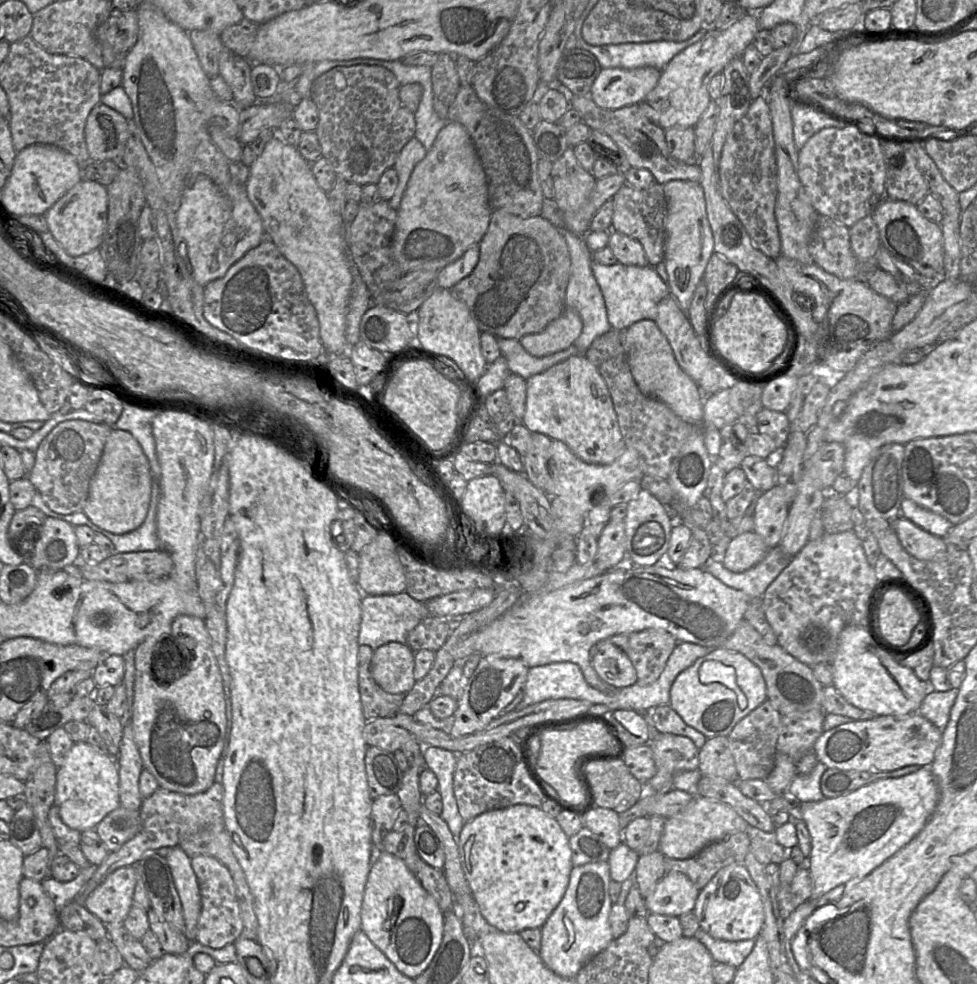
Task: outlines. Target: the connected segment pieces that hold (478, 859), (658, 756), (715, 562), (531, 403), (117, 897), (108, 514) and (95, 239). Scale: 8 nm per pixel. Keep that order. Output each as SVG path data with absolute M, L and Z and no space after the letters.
M518 804L484 812L464 824L457 845L480 912L499 931L541 928L565 894L573 868L569 837L541 808Z
M659 733L649 741L649 745L657 772L646 784L647 790L667 793L674 789L673 777L676 773L698 769L699 749L686 736Z
M780 546L769 549L766 556L752 568L734 573L726 569L720 558L710 559L704 569L726 586L742 591L749 598L761 598L768 586L784 570L791 557L784 554Z
M583 354L570 356L526 380L526 409L521 422L531 432L562 441L589 464L610 464L626 448L607 384Z
M135 866L118 868L89 894L84 907L105 925L121 924L134 904L136 882Z
M113 428L90 480L82 511L95 525L106 531L114 534L130 532L138 528L147 516L153 481L149 461L138 441L130 432Z
M83 178L67 191L44 214L48 231L65 252L73 257L98 249L103 241L108 220L107 187L96 181Z

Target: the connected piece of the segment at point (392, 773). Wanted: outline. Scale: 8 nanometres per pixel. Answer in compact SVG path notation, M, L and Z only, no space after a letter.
M369 746L365 754L365 768L372 800L382 795L397 794L404 772L392 752Z

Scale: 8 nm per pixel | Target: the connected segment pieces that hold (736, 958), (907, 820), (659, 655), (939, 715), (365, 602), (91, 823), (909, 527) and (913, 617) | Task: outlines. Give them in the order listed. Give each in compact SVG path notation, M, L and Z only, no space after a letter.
M702 928L697 930L694 937L706 946L715 963L724 963L735 968L738 968L744 962L755 945L755 939L719 940L709 935Z
M920 767L911 774L882 779L837 798L797 802L812 838L810 899L818 900L839 885L854 883L870 874L922 831L938 800L938 785L930 768Z
M661 629L618 634L606 640L629 657L637 673L636 684L640 686L658 680L678 642L670 633Z
M958 689L946 692L929 690L917 713L933 723L941 731L945 729L950 711L958 695Z
M405 591L394 595L369 595L361 600L361 624L358 636L360 645L368 645L374 651L388 643L406 643L409 632L428 614L425 602L416 601Z
M87 742L74 743L63 765L57 768L54 805L57 806L62 821L71 829L80 833L95 829L104 817L120 806L116 758L98 751Z
M901 515L896 522L896 533L902 547L919 560L932 560L947 551L947 544L941 537L930 534Z
M892 587L883 596L878 609L878 628L889 643L902 647L921 619L921 610L907 593Z

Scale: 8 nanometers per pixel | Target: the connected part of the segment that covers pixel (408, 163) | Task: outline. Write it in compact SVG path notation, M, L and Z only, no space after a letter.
M412 138L400 151L393 167L397 172L398 185L388 204L394 210L400 206L408 180L415 166L424 159L427 151L417 138Z

